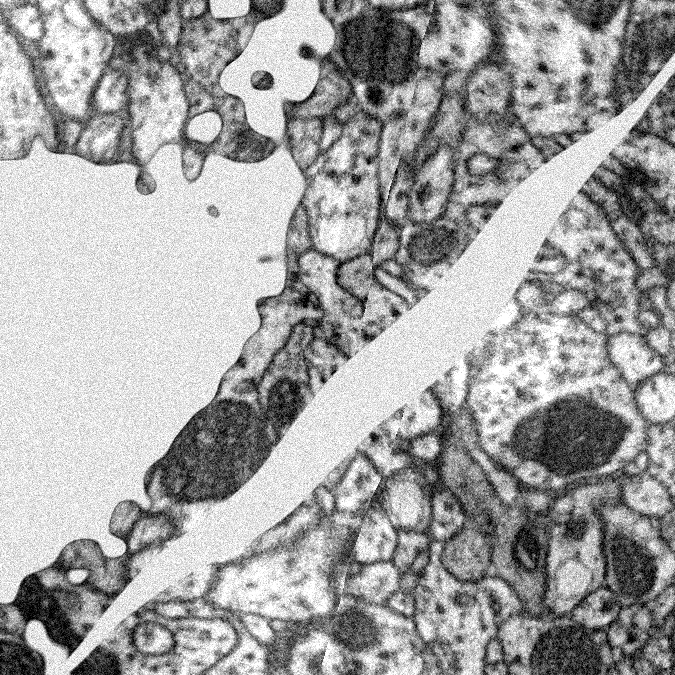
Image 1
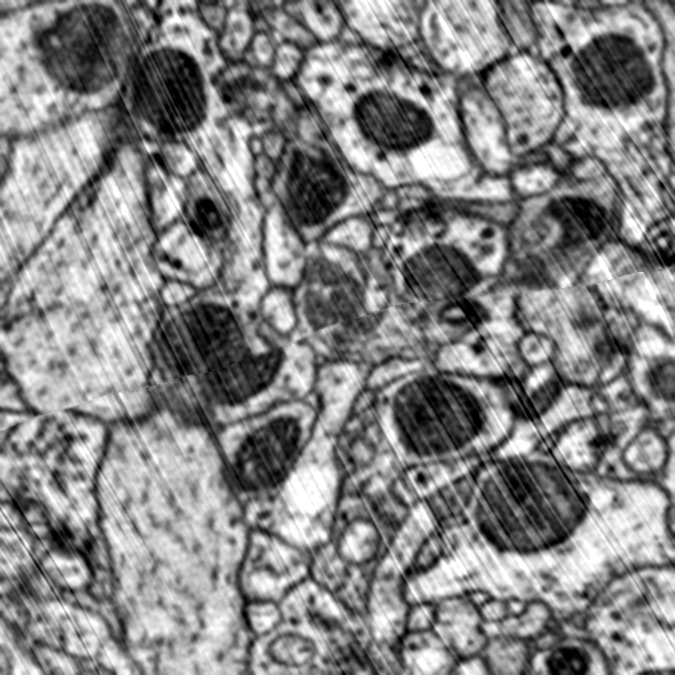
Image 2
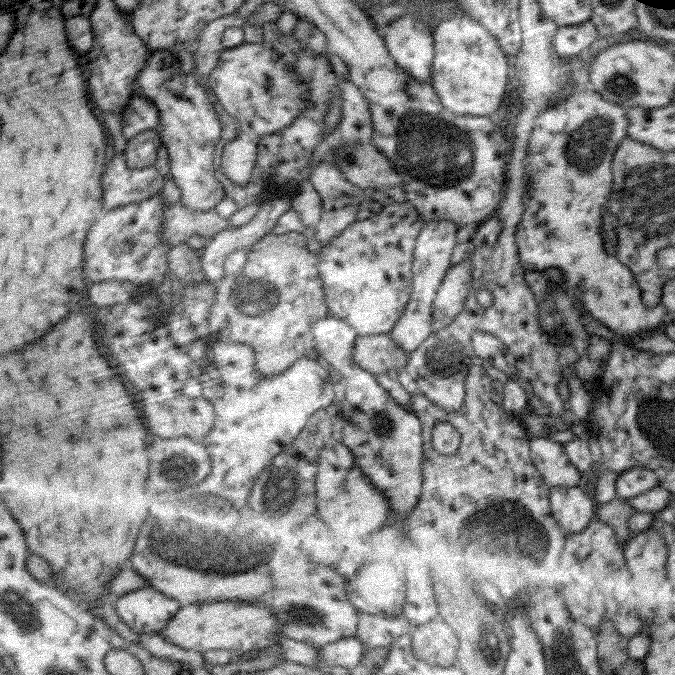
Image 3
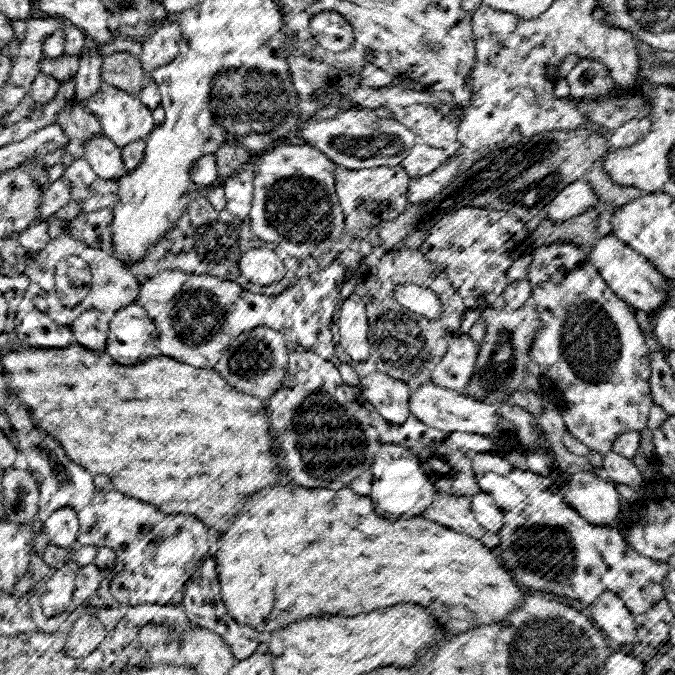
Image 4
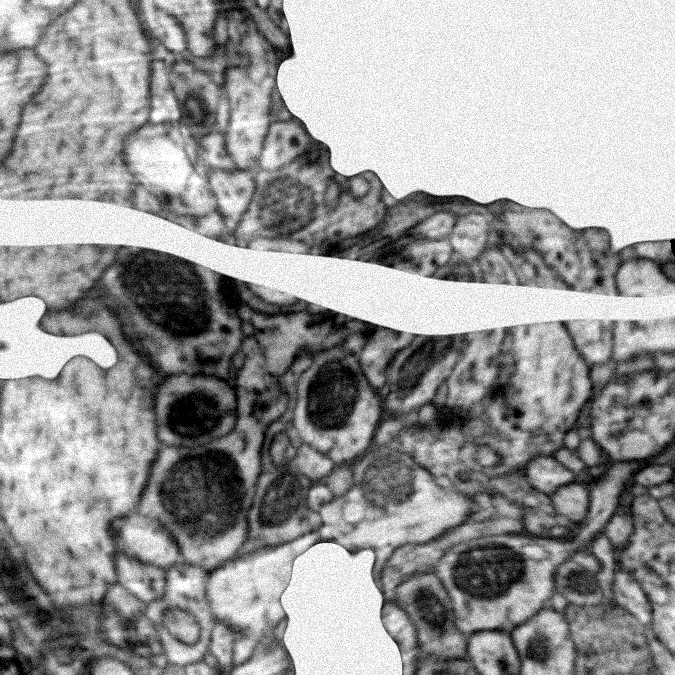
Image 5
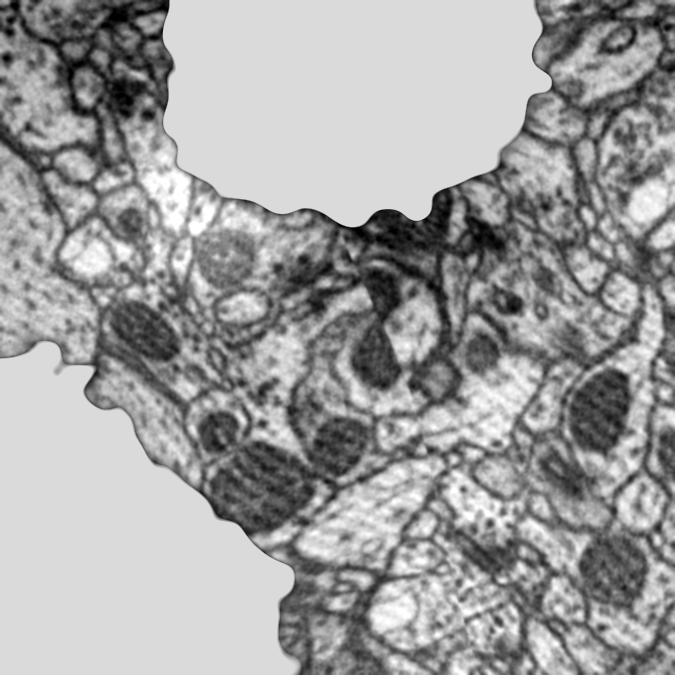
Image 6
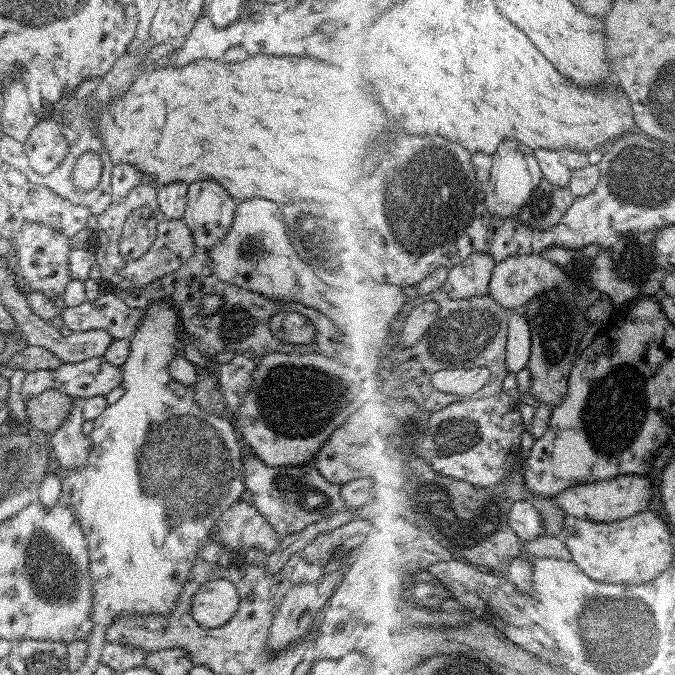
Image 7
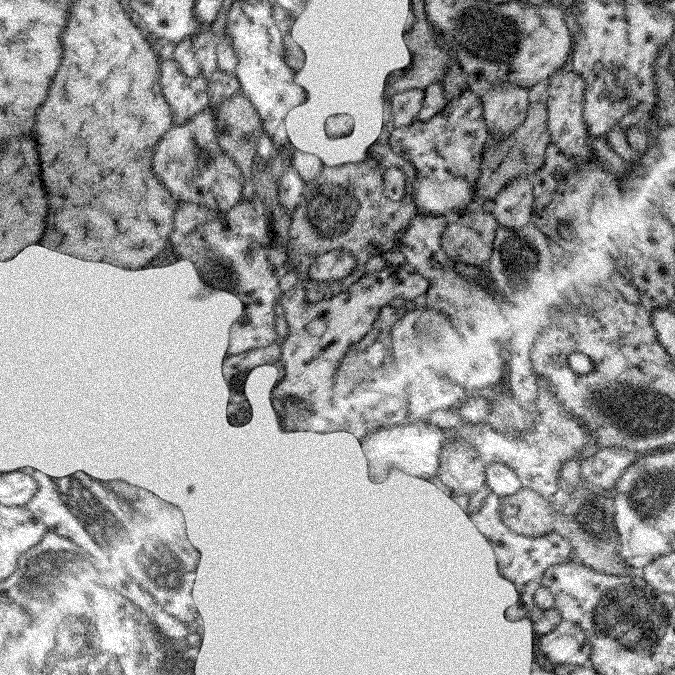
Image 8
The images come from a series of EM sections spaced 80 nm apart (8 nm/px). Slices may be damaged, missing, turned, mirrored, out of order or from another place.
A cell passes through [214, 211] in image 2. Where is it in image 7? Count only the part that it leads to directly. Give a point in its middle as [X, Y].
[546, 206]

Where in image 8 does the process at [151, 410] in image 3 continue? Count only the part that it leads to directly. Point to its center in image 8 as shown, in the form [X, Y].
[227, 262]

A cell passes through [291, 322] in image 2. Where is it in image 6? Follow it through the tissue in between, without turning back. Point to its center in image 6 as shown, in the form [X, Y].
[183, 257]

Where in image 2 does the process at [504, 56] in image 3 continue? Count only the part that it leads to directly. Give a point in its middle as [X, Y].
[527, 90]

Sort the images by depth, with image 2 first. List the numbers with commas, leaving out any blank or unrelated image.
2, 7, 4, 5, 6, 8, 1, 3

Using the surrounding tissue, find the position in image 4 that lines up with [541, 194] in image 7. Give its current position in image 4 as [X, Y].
[439, 487]

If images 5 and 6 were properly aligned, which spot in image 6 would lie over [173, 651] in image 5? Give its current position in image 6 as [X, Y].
[306, 613]

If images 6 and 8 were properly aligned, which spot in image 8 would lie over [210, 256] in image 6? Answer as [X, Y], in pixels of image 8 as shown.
[317, 201]

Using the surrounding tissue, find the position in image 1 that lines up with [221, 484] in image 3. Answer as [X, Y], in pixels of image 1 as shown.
[234, 395]

